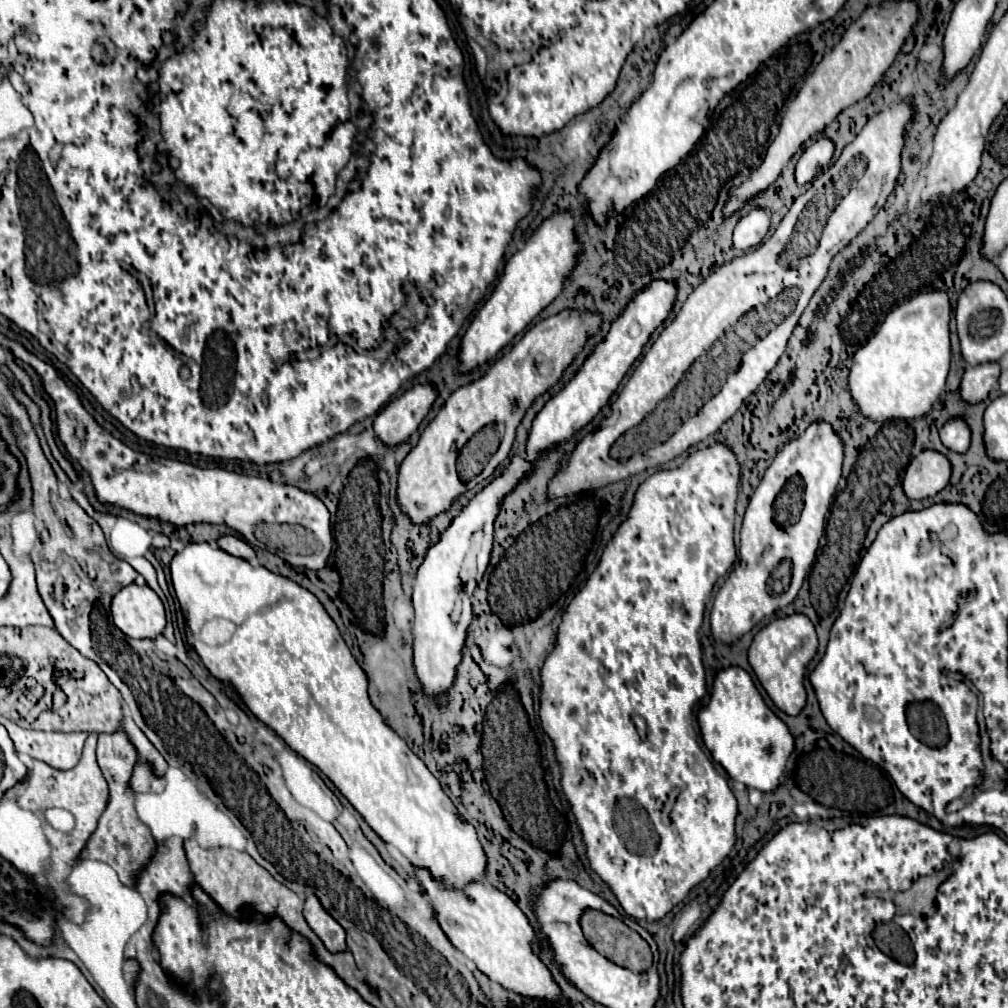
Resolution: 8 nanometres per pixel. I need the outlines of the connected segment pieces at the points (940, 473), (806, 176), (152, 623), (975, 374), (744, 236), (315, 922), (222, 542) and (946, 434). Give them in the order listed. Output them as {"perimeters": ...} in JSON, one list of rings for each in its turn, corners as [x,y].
{"perimeters":[[[[922,450],[906,468],[904,492],[914,500],[922,500],[940,492],[950,480],[952,464],[936,450]]],[[[820,138],[816,142],[812,142],[800,156],[798,164],[796,164],[796,182],[802,186],[810,180],[814,180],[814,176],[818,176],[826,166],[830,166],[834,158],[834,142],[830,138]]],[[[128,584],[112,598],[114,624],[130,638],[154,638],[166,626],[162,600],[146,584]]],[[[986,362],[974,368],[968,366],[960,384],[962,398],[968,402],[982,402],[984,398],[988,398],[990,390],[998,384],[998,378],[1000,378],[998,362]]],[[[754,208],[742,216],[734,228],[734,246],[748,250],[758,246],[770,230],[770,214],[764,208]]],[[[308,896],[306,904],[304,904],[304,918],[330,952],[346,950],[344,928],[318,904],[318,900],[314,900],[314,896]]],[[[224,536],[224,538],[218,540],[218,546],[220,546],[224,552],[228,552],[228,554],[232,554],[232,556],[236,556],[236,558],[242,558],[242,560],[246,560],[246,562],[254,562],[254,564],[256,564],[256,554],[254,554],[254,550],[252,550],[242,538],[238,538],[238,536]]],[[[962,416],[950,418],[940,430],[940,438],[950,450],[966,452],[966,448],[970,446],[970,428]]]]}

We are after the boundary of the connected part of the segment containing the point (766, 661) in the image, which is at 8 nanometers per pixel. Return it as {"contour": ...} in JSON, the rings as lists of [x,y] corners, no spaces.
{"contour":[[[800,612],[776,618],[770,624],[766,624],[754,636],[748,648],[748,662],[756,678],[760,680],[762,688],[766,690],[774,706],[790,716],[796,716],[806,704],[806,690],[802,680],[804,680],[804,670],[808,662],[816,654],[816,648],[818,648],[818,638],[816,638],[814,624],[806,614],[800,614]]]}

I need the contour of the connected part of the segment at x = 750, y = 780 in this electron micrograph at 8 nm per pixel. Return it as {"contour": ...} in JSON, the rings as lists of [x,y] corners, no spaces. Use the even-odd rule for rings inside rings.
{"contour":[[[730,666],[716,674],[710,700],[698,712],[698,724],[706,748],[712,758],[724,766],[728,776],[762,792],[778,786],[786,756],[790,756],[790,748],[794,748],[794,738],[786,724],[764,704],[746,670]]]}

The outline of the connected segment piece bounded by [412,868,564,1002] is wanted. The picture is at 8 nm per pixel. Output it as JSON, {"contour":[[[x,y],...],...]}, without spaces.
{"contour":[[[414,868],[412,876],[420,882],[422,894],[430,900],[434,918],[444,934],[480,972],[516,994],[550,1002],[564,1000],[548,968],[530,948],[534,928],[504,892],[498,892],[492,884],[480,880],[472,880],[462,888],[452,888],[442,880],[436,880],[426,868]]]}

